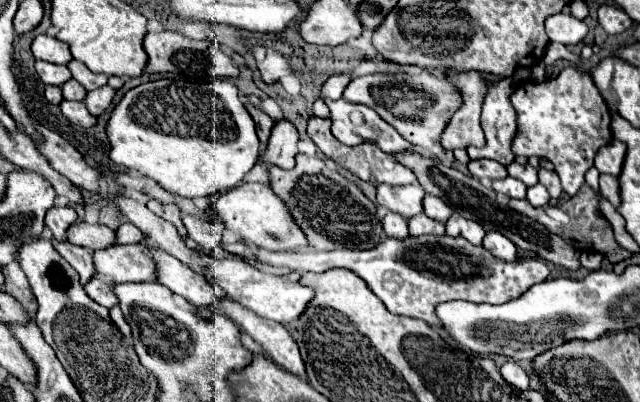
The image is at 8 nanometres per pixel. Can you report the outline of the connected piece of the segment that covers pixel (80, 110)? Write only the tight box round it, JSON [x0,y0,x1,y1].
[59,100,95,128]

